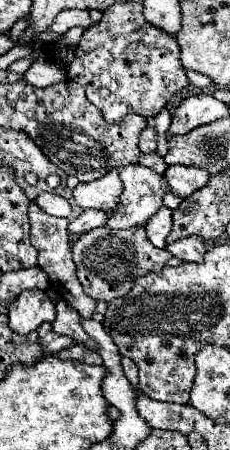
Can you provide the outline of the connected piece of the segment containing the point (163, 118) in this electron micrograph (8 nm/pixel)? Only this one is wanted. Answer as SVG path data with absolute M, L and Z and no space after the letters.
M165 107L157 117L155 117L155 131L159 131L159 147L157 153L163 157L167 153L167 129L171 127L171 115L173 111L169 107Z

